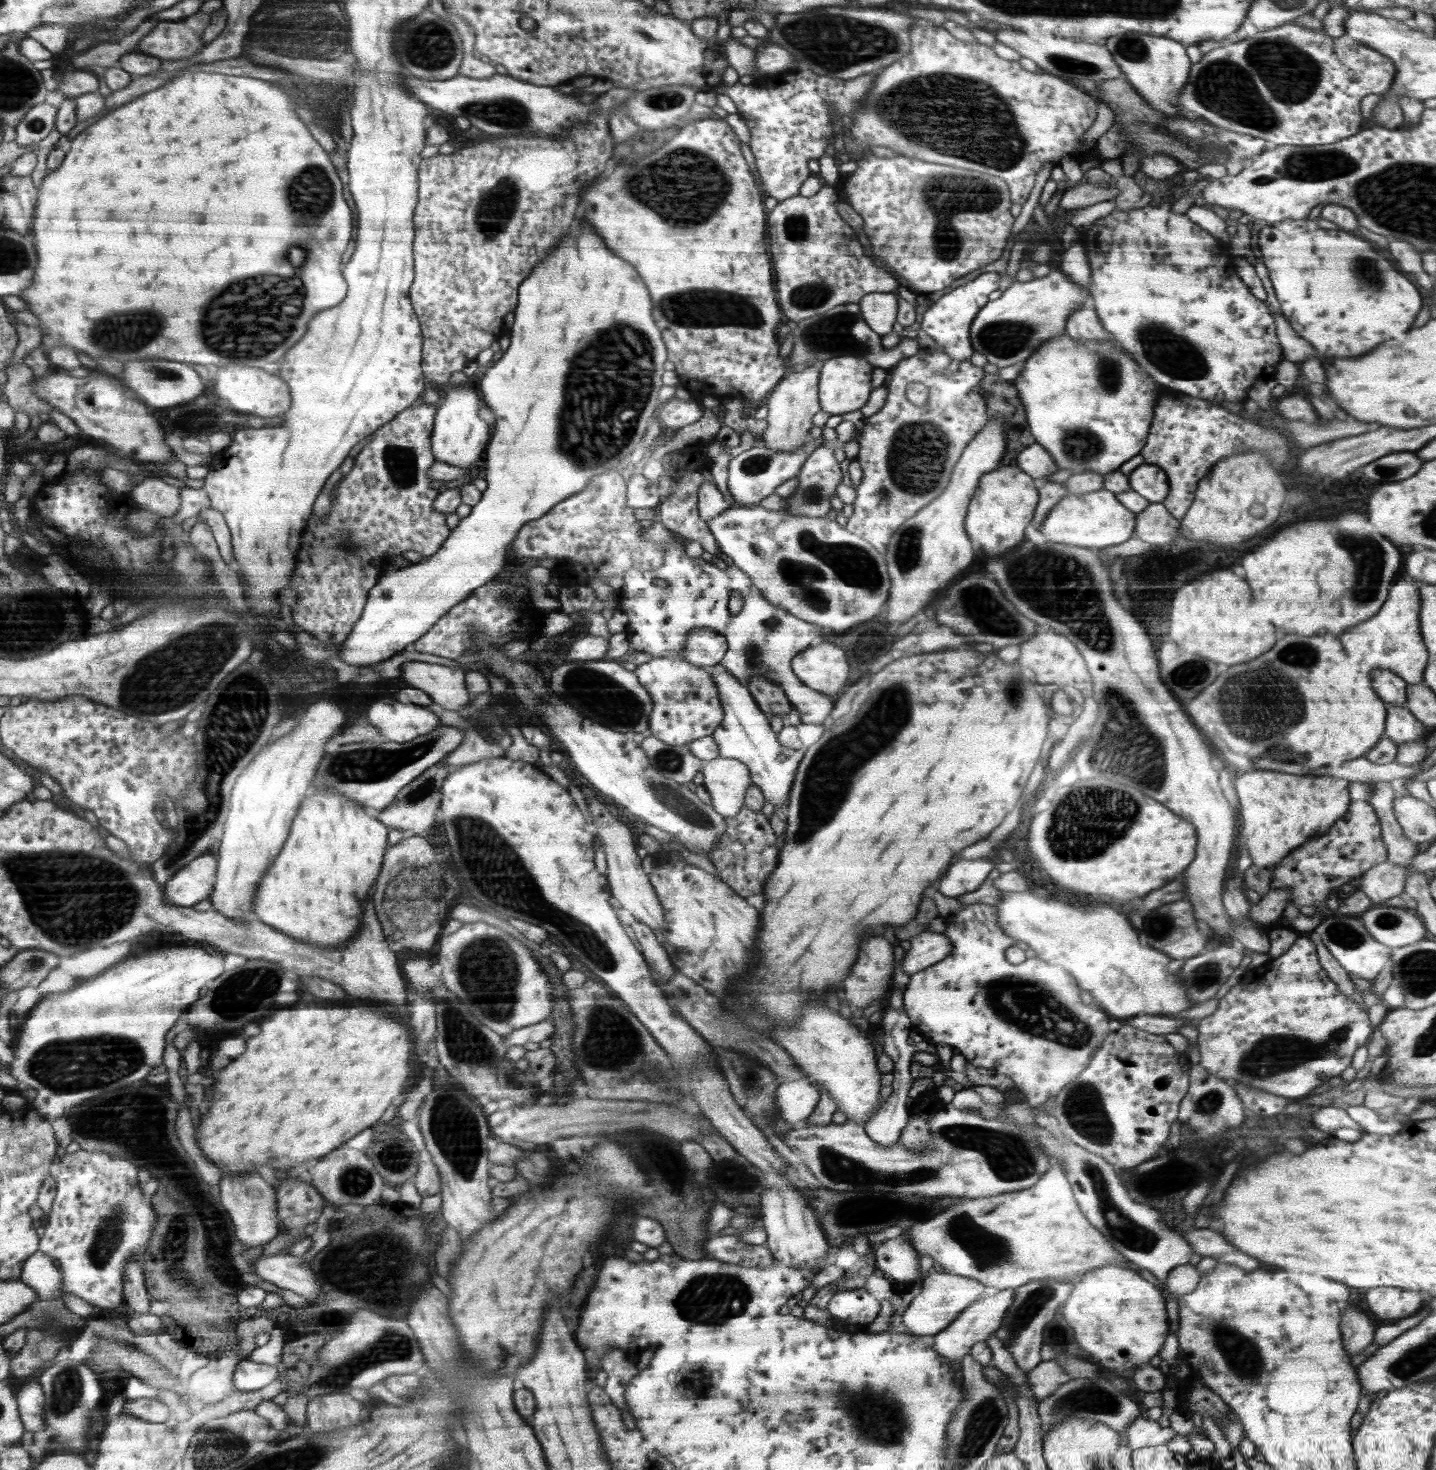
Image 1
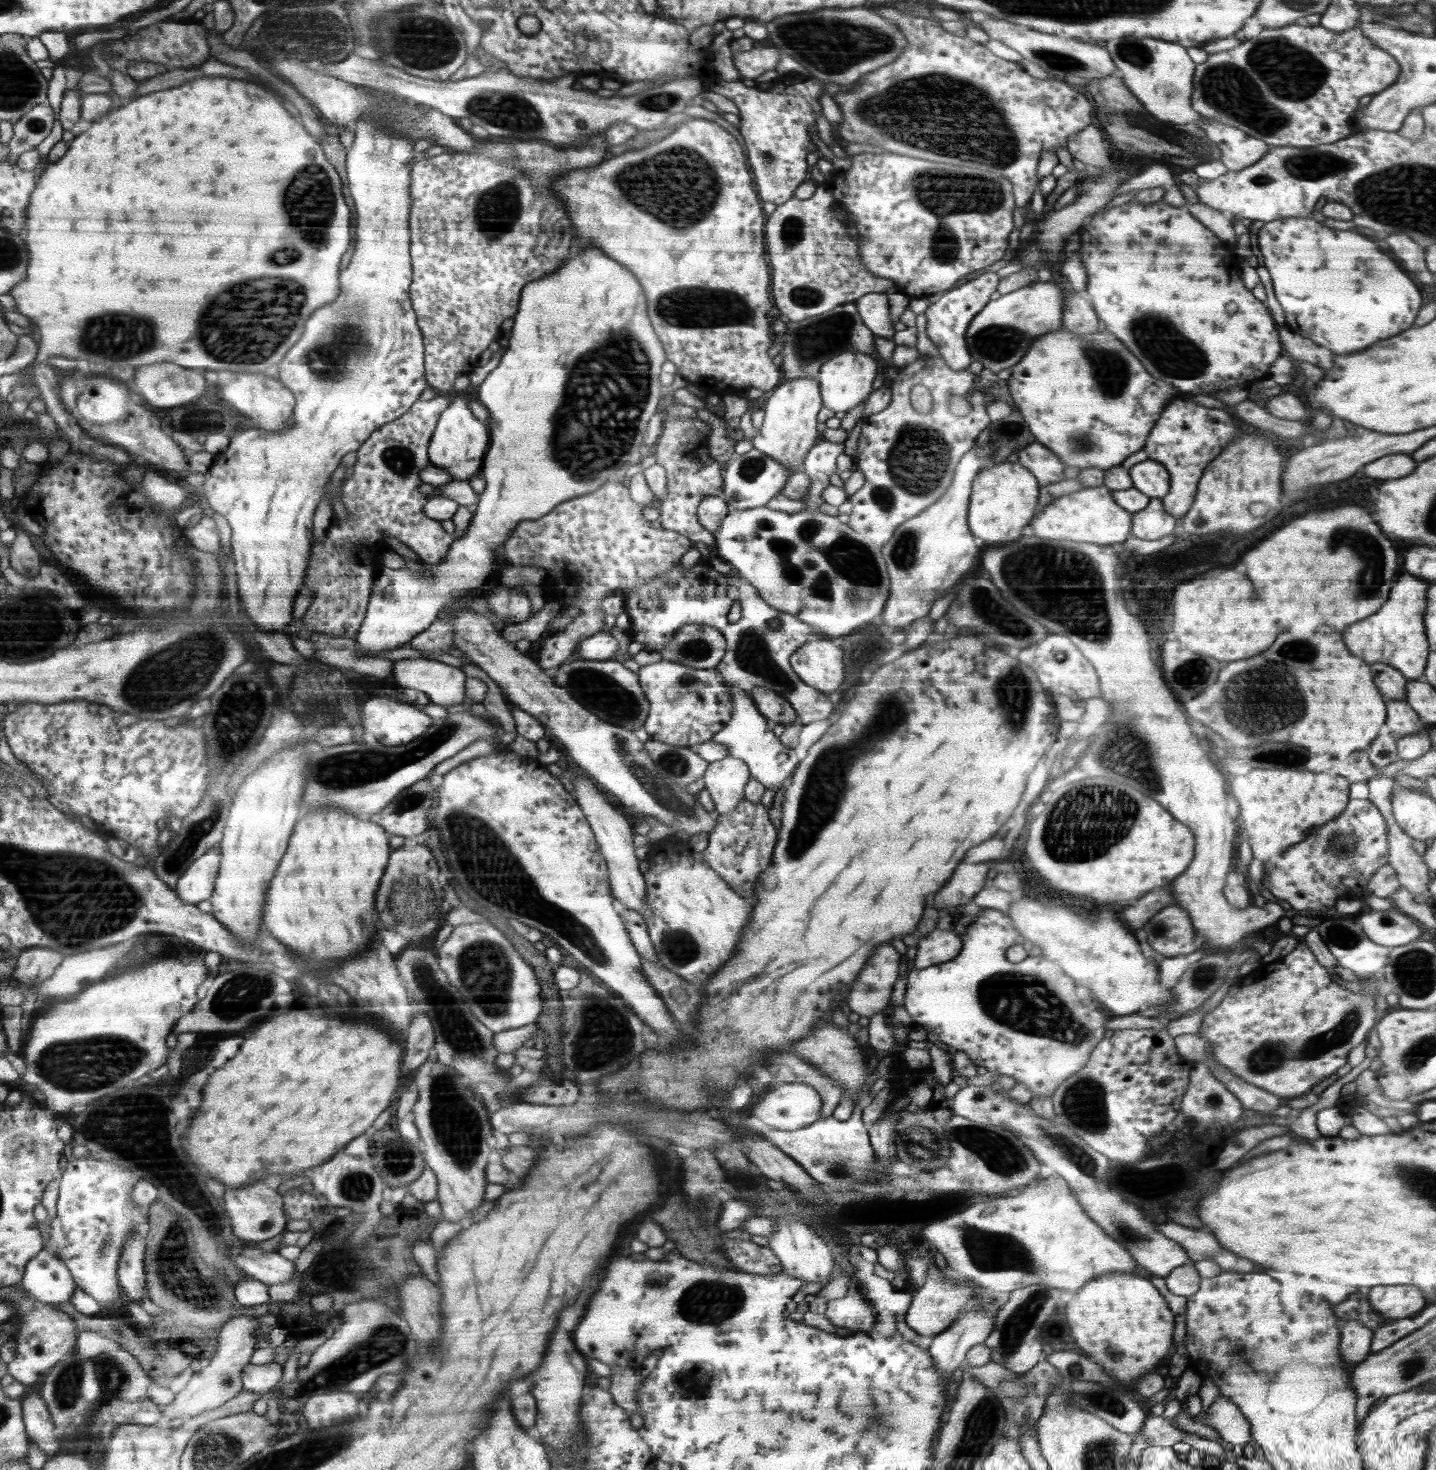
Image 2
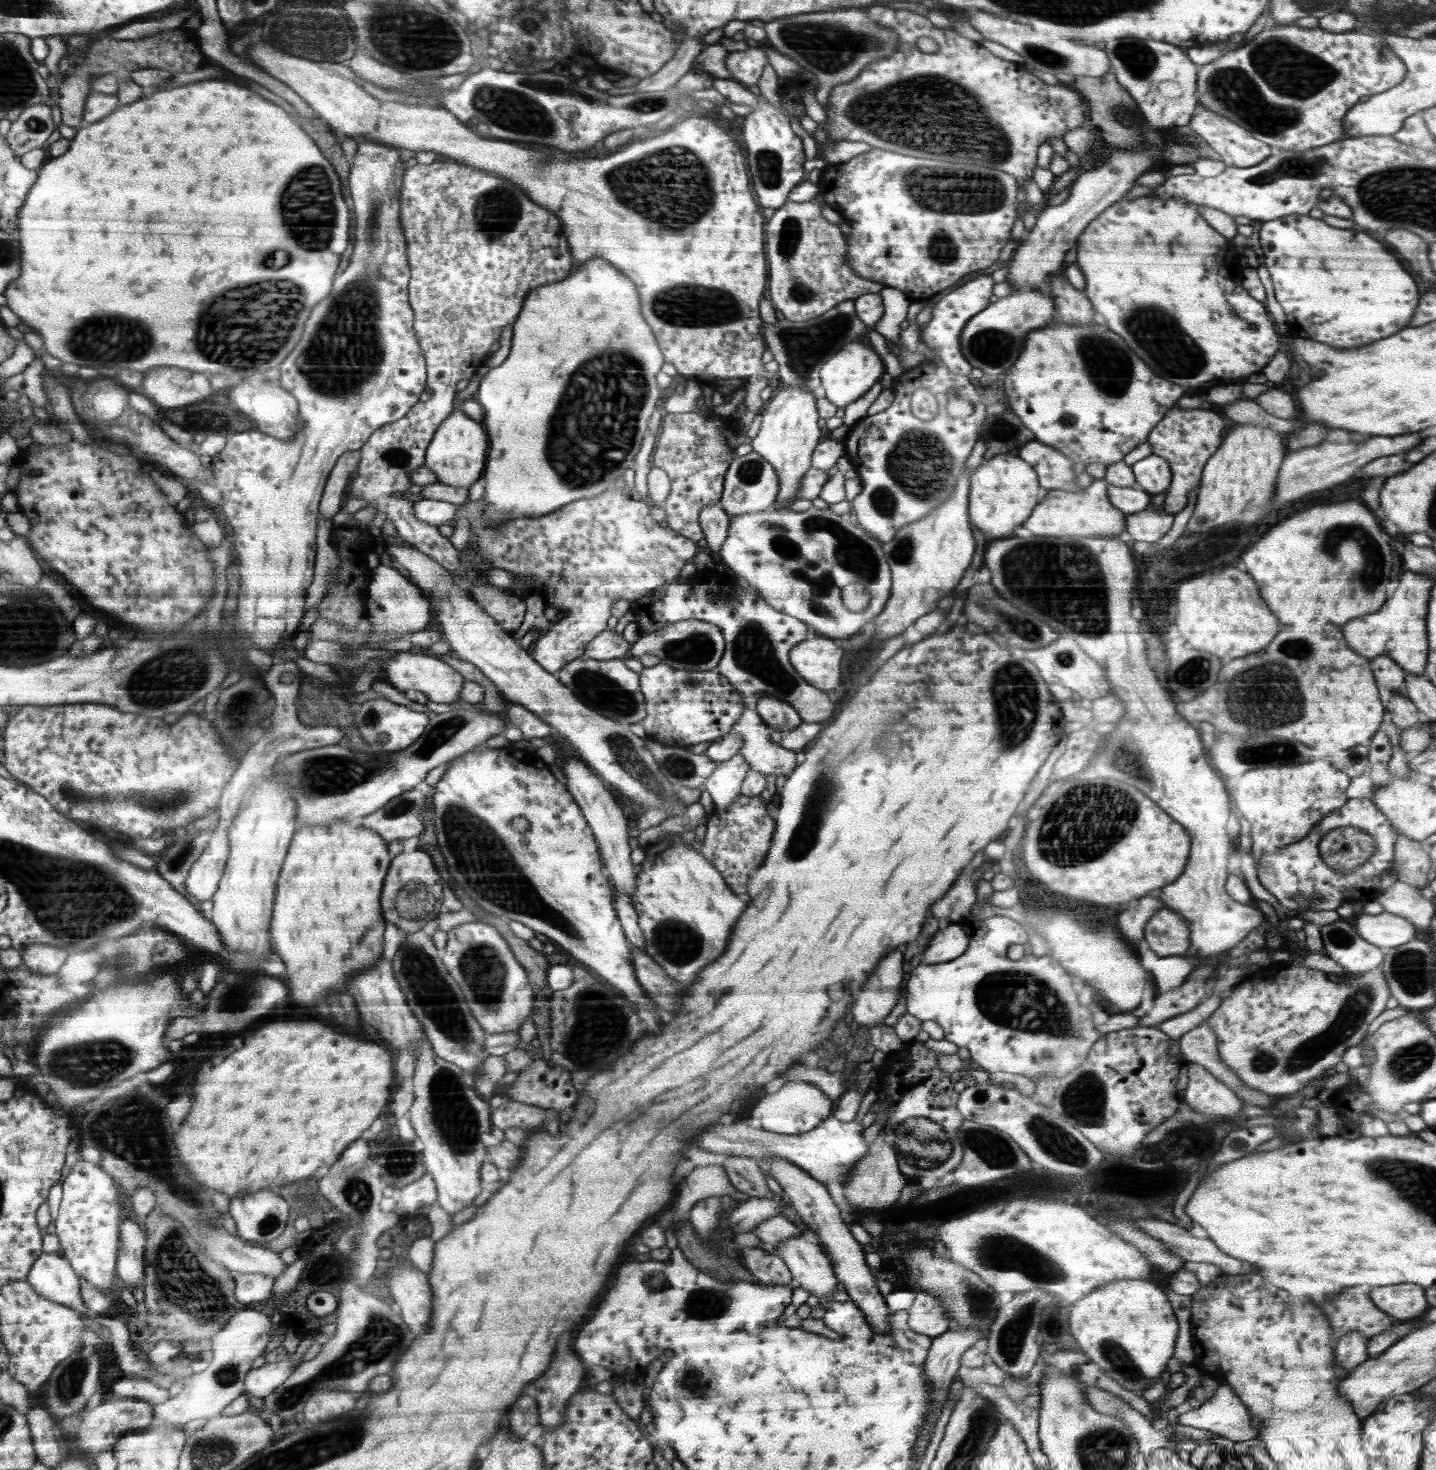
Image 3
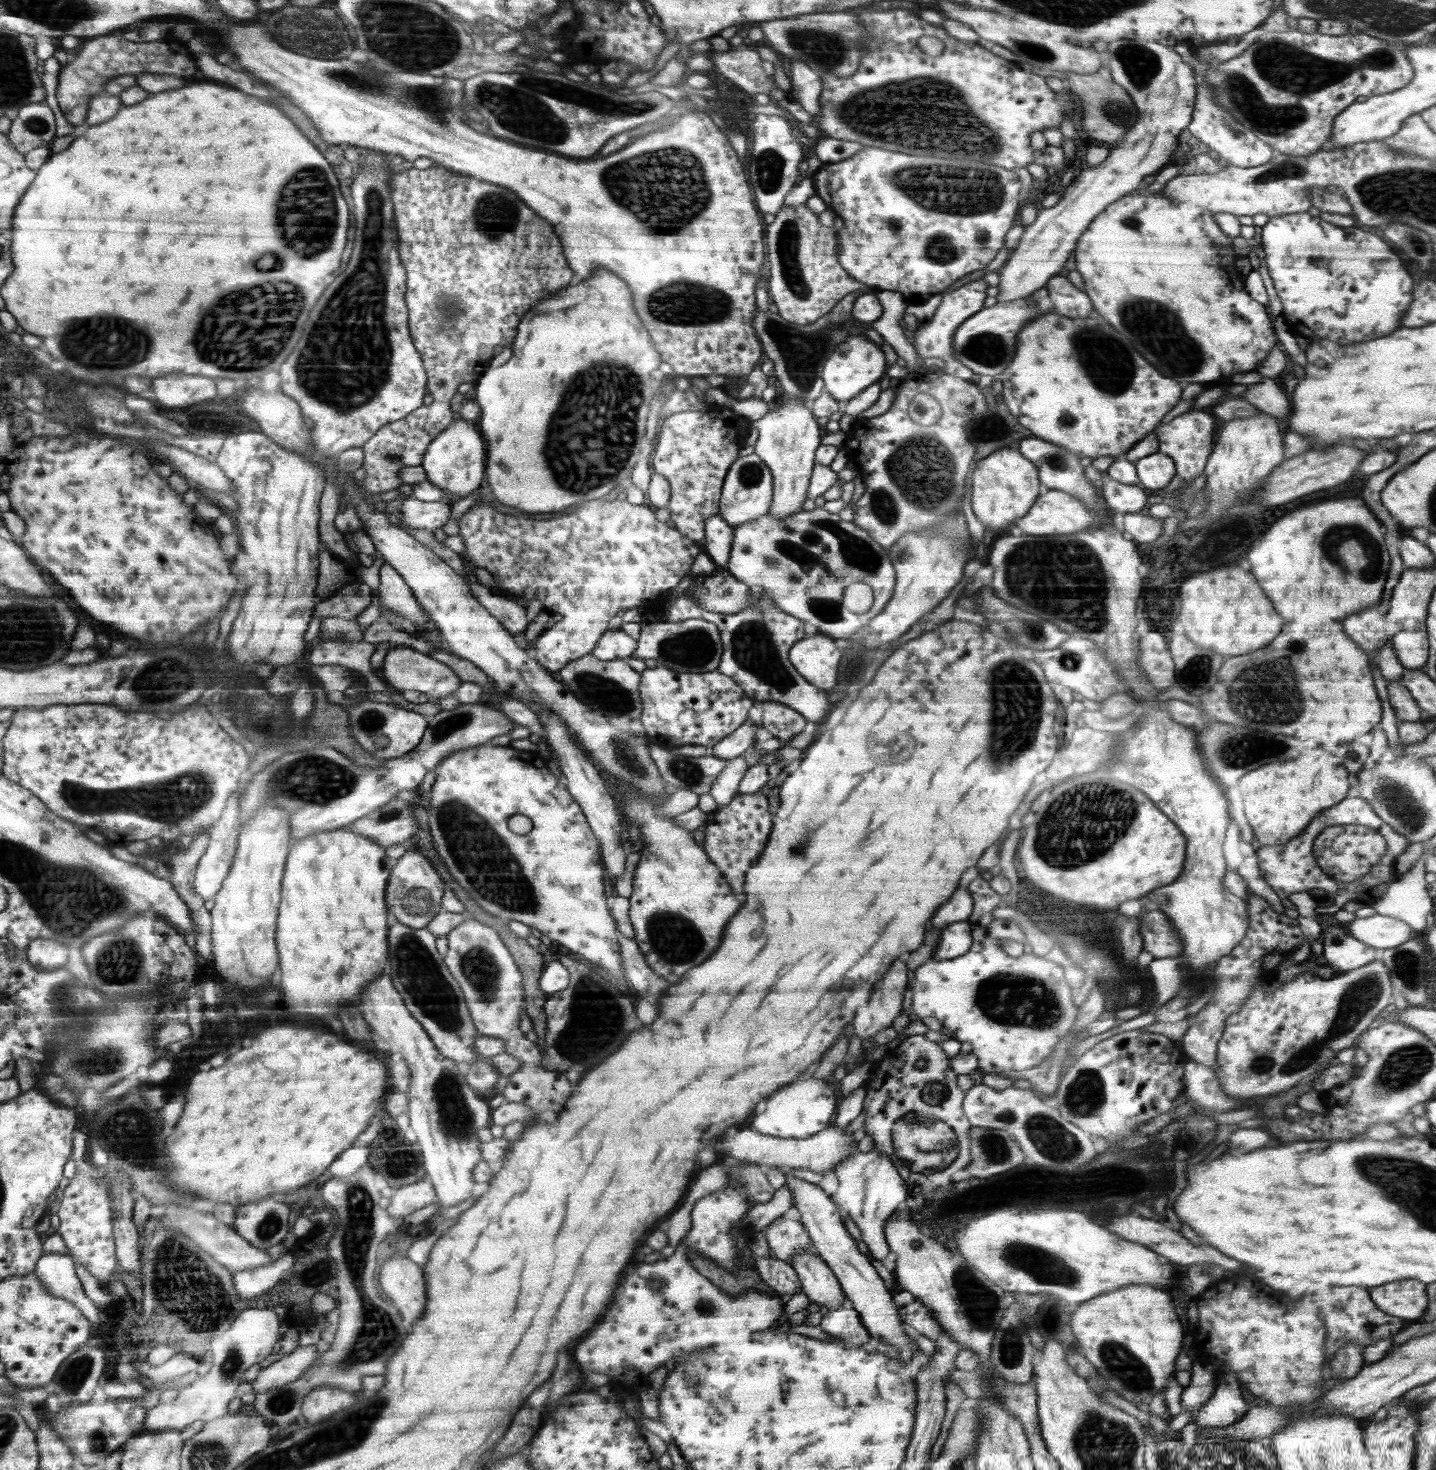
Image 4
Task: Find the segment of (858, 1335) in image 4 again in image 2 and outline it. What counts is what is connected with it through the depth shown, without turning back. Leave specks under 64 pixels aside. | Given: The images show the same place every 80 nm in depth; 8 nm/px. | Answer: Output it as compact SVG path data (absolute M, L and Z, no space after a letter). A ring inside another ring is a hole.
M849 1293L840 1300L827 1302L825 1312L835 1328L848 1328L850 1332L870 1334L876 1322L877 1311L874 1304L862 1293Z

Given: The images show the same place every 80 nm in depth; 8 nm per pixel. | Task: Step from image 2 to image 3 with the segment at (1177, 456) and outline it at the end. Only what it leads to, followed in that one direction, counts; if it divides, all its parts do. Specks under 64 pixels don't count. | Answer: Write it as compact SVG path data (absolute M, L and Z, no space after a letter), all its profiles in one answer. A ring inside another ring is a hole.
M1175 405L1150 431L1147 441L1152 445L1153 454L1165 458L1172 472L1168 495L1162 504L1164 513L1175 515L1188 504L1188 492L1198 488L1204 465L1218 450L1231 426L1231 421L1222 413L1215 413L1210 409L1179 409L1178 405Z

